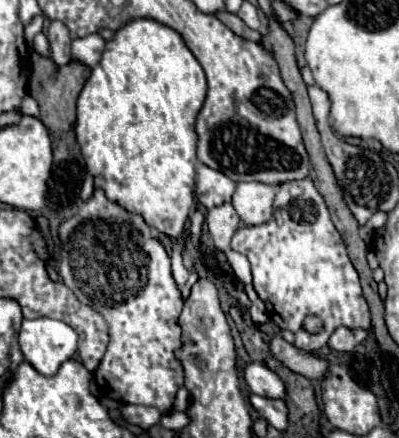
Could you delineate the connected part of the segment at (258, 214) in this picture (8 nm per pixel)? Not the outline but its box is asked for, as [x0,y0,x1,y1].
[232,181,276,225]

